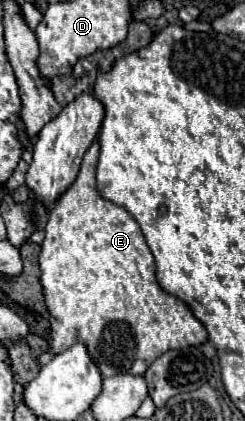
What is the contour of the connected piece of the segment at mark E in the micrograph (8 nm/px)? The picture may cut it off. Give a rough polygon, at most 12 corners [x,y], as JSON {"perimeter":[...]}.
{"perimeter":[[95,187],[49,213],[49,353],[143,375],[207,331],[165,293],[137,221]]}

